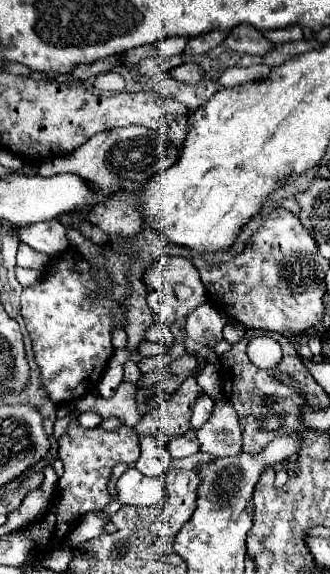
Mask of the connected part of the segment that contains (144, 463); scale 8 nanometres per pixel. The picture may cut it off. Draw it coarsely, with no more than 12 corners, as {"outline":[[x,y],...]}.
{"outline":[[155,435],[141,437],[135,467],[149,477],[163,477],[173,457]]}

